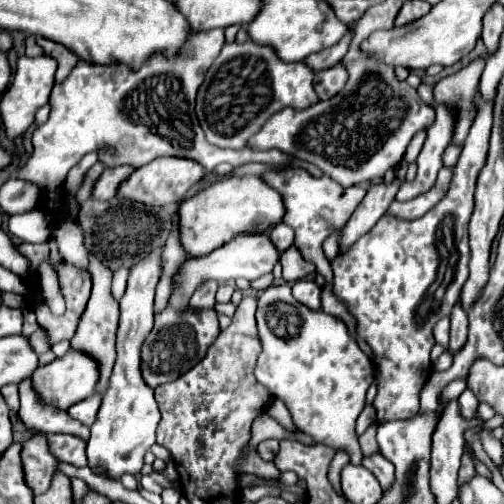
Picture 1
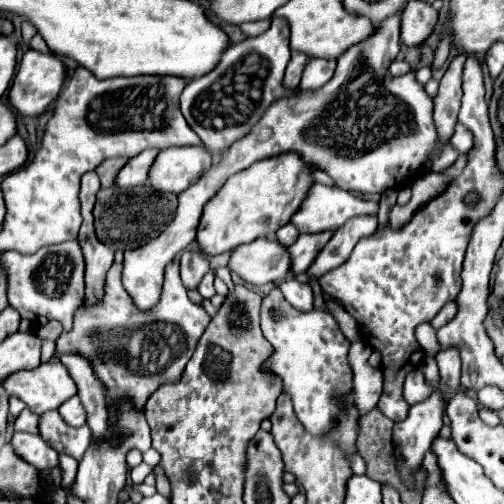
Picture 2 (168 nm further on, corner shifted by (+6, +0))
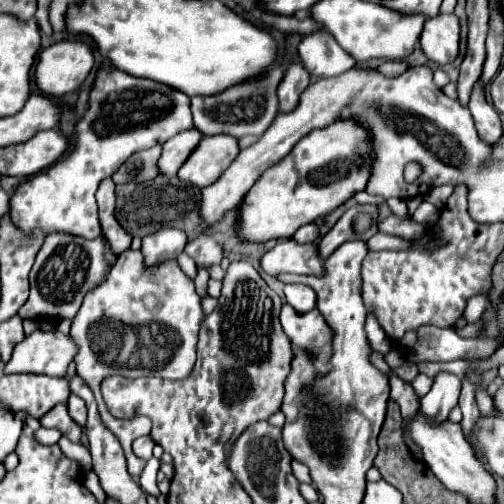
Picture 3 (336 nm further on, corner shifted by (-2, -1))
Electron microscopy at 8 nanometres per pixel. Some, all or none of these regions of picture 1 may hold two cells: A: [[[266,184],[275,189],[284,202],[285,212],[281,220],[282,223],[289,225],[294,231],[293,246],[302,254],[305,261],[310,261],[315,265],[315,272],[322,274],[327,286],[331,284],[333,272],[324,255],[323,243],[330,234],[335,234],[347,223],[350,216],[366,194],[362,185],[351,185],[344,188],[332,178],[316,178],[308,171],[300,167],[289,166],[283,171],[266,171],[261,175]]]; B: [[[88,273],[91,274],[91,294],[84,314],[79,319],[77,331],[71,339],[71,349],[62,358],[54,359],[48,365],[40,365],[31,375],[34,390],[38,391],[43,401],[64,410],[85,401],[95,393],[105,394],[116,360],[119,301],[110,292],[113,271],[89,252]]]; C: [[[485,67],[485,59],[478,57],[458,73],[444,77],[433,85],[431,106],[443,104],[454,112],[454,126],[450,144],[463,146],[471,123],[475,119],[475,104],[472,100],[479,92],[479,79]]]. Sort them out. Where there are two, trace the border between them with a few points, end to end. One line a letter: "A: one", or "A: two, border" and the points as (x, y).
A: one
B: two, border (71, 348), (84, 351), (98, 363), (98, 382), (94, 387), (96, 392)
C: one

